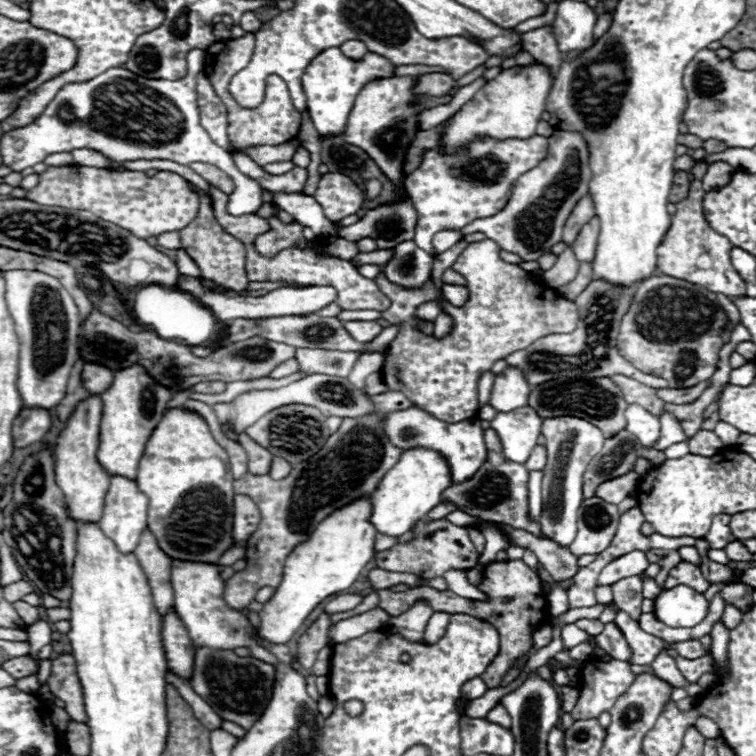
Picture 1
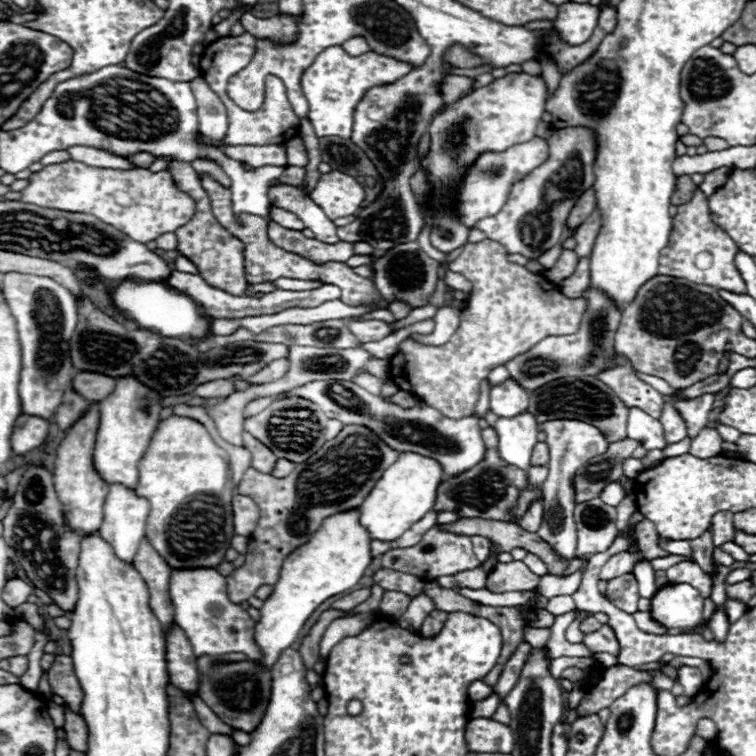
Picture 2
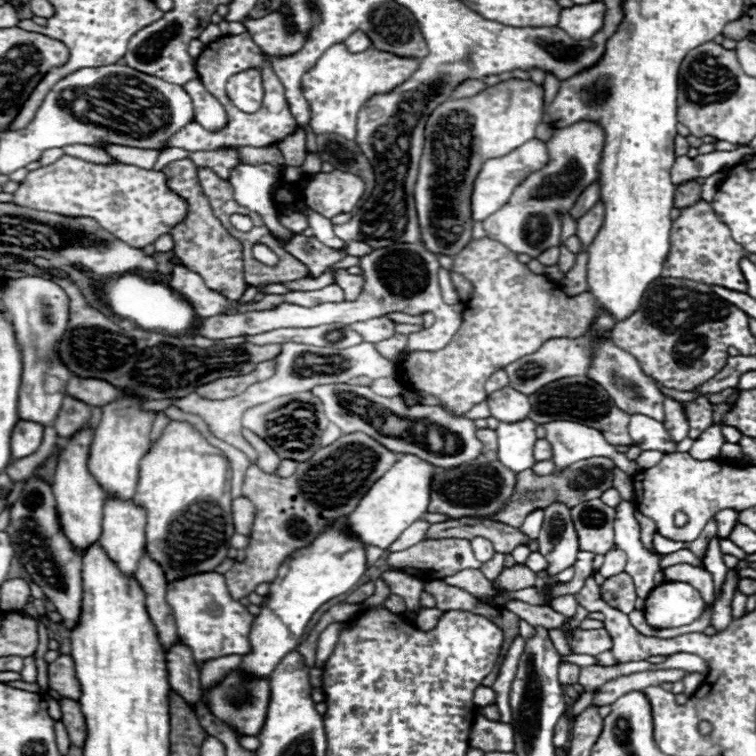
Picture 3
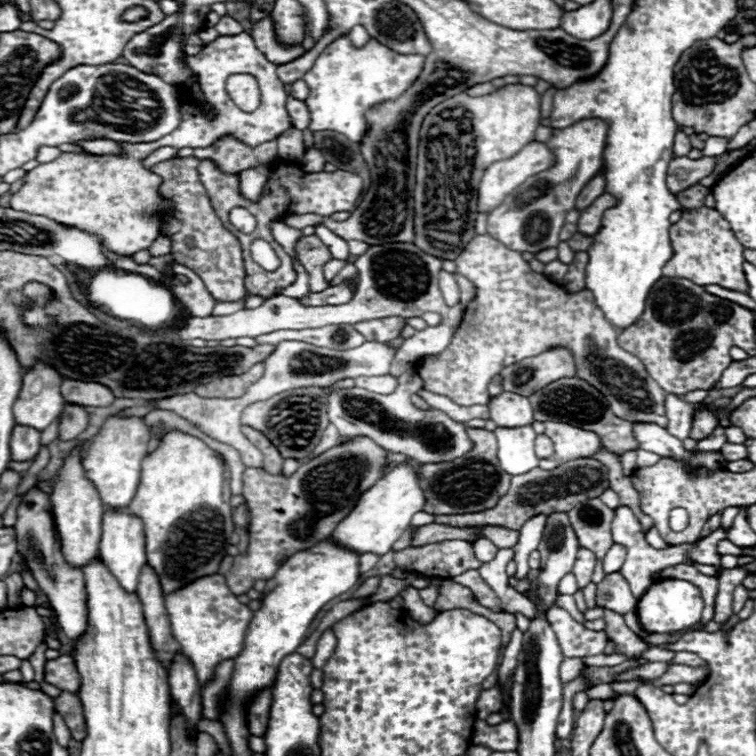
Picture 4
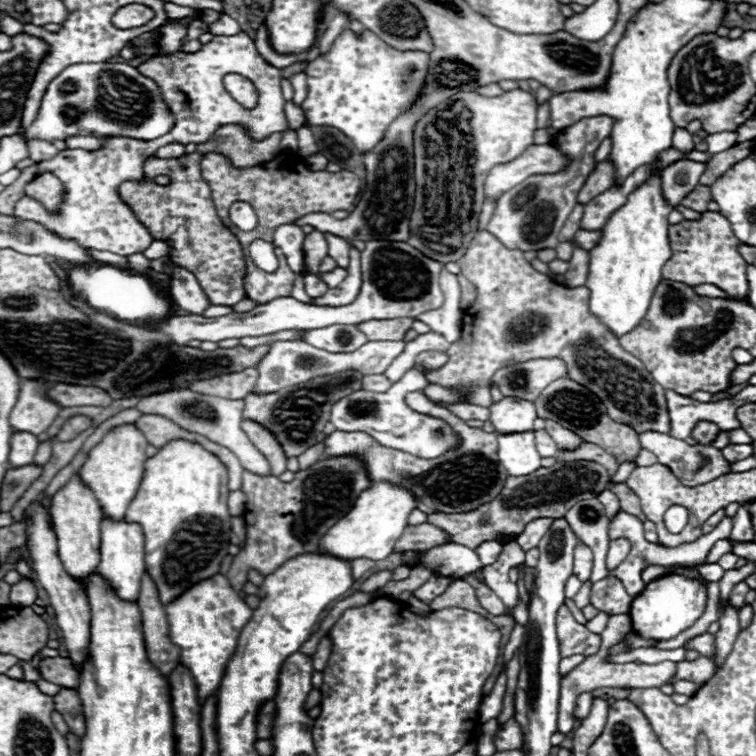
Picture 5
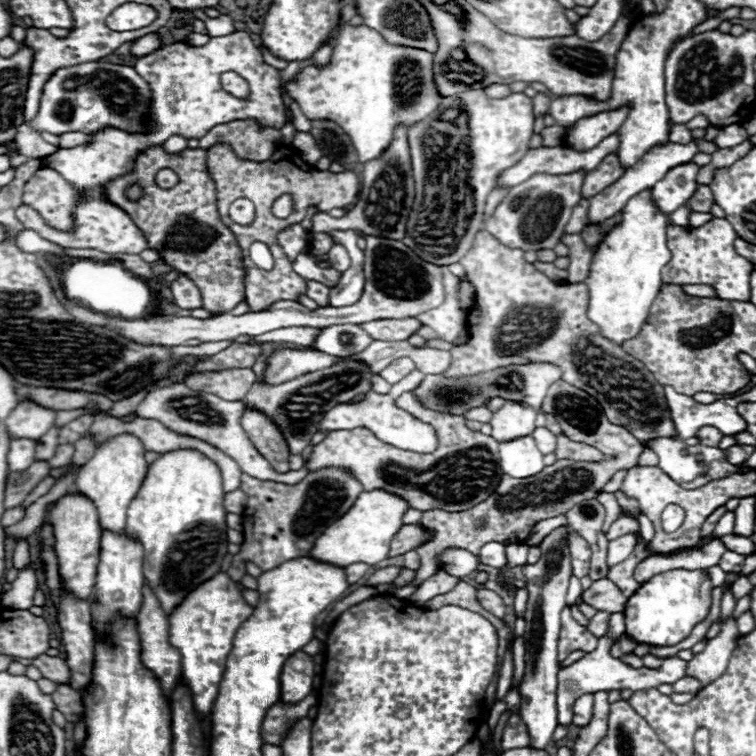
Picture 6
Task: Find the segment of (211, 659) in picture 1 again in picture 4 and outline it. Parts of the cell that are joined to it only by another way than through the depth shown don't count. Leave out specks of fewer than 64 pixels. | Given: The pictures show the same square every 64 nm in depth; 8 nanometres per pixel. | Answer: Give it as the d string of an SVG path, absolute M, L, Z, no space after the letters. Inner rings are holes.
M270 690L260 692L250 708L248 708L248 726L250 726L250 734L252 736L264 736L266 728L268 728L268 718L270 718L270 706L272 706L272 696Z

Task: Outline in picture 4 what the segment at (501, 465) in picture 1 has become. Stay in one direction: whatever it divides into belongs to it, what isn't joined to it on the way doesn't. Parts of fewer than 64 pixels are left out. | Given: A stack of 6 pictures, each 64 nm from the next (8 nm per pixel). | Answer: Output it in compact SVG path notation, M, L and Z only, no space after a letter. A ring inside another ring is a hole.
M470 428L468 438L474 442L474 448L464 456L456 458L450 462L436 462L436 464L418 464L406 454L398 452L388 452L386 454L386 472L394 470L400 464L410 464L418 478L418 486L424 494L424 512L428 514L470 514L470 512L480 512L486 508L496 506L496 502L504 496L504 492L510 486L510 474L506 474L498 466L496 458L496 436L494 432L482 430L482 428Z

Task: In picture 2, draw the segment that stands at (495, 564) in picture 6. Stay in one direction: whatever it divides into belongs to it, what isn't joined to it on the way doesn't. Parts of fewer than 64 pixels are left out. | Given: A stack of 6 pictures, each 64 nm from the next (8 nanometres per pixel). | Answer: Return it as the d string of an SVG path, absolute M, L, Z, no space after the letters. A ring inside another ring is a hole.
M474 536L474 538L472 538L472 544L474 544L474 554L476 554L476 558L478 558L480 562L486 562L488 556L490 556L490 542L488 542L486 538Z

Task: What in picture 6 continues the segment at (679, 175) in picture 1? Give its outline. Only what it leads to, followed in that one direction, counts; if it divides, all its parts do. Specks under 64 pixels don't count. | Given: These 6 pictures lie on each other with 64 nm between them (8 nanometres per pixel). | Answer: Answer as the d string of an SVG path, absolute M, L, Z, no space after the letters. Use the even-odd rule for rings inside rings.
M698 186L696 192L692 194L692 198L686 202L692 210L696 212L710 212L714 206L714 196L712 190L708 186Z

